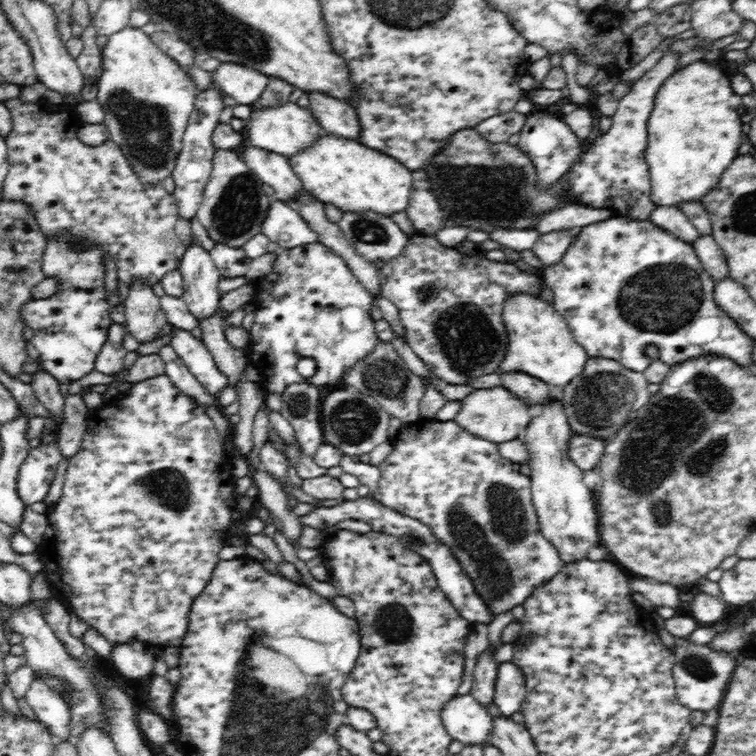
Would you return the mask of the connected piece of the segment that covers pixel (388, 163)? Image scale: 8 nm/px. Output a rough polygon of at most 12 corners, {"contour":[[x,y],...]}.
{"contour":[[323,132],[289,158],[304,191],[343,212],[408,208],[412,171]]}

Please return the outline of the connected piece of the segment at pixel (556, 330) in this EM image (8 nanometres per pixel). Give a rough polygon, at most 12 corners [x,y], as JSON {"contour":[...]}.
{"contour":[[539,295],[501,310],[518,371],[564,388],[588,362],[568,323]]}

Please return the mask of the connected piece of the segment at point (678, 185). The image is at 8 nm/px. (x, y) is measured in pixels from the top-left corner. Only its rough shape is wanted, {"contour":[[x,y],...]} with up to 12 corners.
{"contour":[[698,59],[657,90],[657,206],[698,201],[738,156],[742,98]]}

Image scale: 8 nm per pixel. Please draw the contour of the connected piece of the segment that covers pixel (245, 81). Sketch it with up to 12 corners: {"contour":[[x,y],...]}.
{"contour":[[221,61],[211,81],[237,104],[252,105],[271,77]]}

